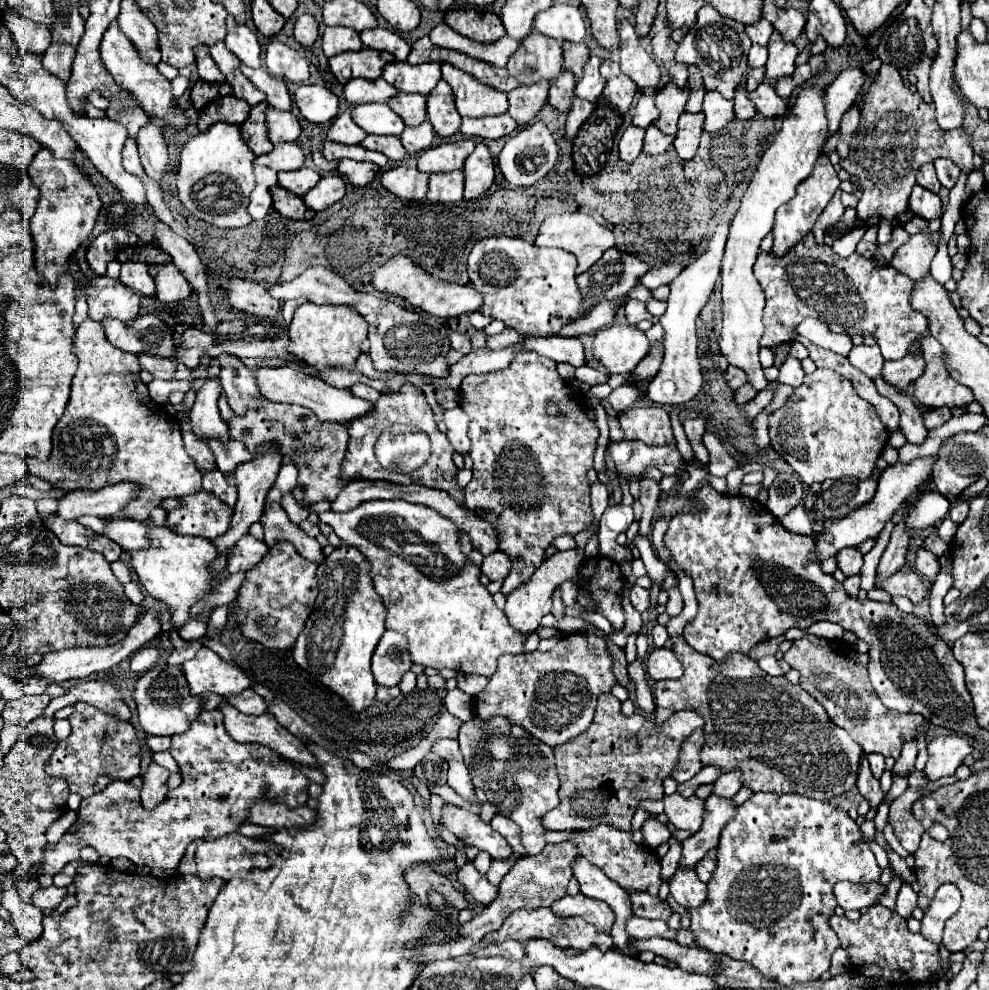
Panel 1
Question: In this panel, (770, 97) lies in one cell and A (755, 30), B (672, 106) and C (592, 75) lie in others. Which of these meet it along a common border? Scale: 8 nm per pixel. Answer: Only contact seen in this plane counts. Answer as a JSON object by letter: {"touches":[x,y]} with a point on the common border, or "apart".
{"A":"apart","B":"apart","C":"apart"}

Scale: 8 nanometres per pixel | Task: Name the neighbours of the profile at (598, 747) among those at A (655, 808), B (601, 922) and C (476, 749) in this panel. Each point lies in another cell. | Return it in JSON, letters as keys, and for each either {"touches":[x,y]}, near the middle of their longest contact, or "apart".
{"A":{"touches":[648,798]},"B":"apart","C":{"touches":[558,789]}}

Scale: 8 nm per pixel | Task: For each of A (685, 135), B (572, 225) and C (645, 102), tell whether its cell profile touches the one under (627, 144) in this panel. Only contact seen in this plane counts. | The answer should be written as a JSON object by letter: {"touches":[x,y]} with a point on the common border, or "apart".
{"A":"apart","B":"apart","C":{"touches":[638,126]}}

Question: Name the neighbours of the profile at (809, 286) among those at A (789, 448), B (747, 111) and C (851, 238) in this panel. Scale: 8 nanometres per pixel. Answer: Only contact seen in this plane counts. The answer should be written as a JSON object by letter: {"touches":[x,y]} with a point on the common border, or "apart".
{"A":{"touches":[857,394]},"B":"apart","C":{"touches":[840,255]}}

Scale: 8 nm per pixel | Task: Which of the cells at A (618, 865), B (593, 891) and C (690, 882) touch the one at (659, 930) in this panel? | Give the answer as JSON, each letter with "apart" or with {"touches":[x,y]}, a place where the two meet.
{"A":"apart","B":{"touches":[625,929]},"C":"apart"}

